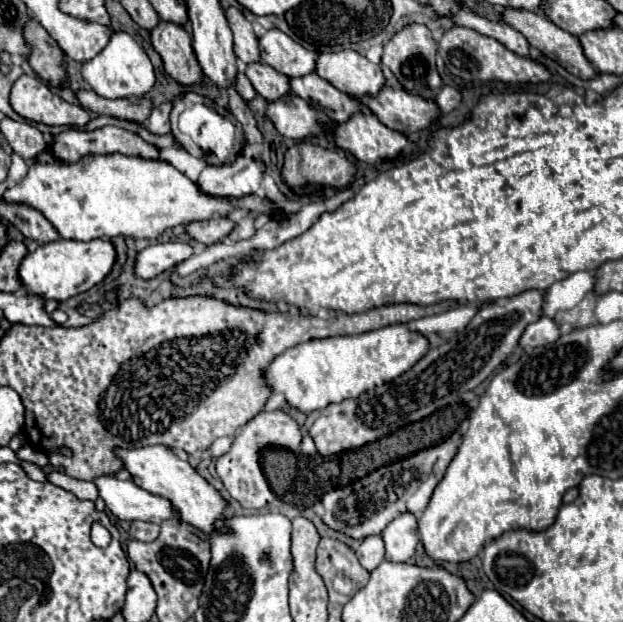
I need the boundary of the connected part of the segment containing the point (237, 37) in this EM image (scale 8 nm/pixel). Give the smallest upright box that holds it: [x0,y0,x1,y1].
[226,8,260,64]

